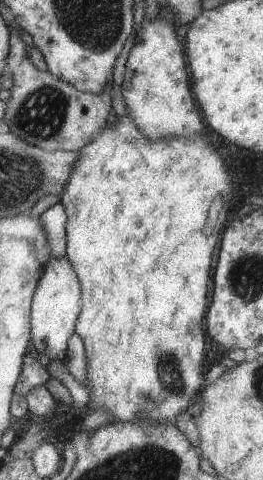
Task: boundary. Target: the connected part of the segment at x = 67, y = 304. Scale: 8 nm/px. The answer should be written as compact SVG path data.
M67 257L49 259L41 279L38 281L34 297L34 307L31 308L31 339L38 352L42 351L51 360L64 361L67 341L76 328L78 317L82 311L82 286L74 265Z

